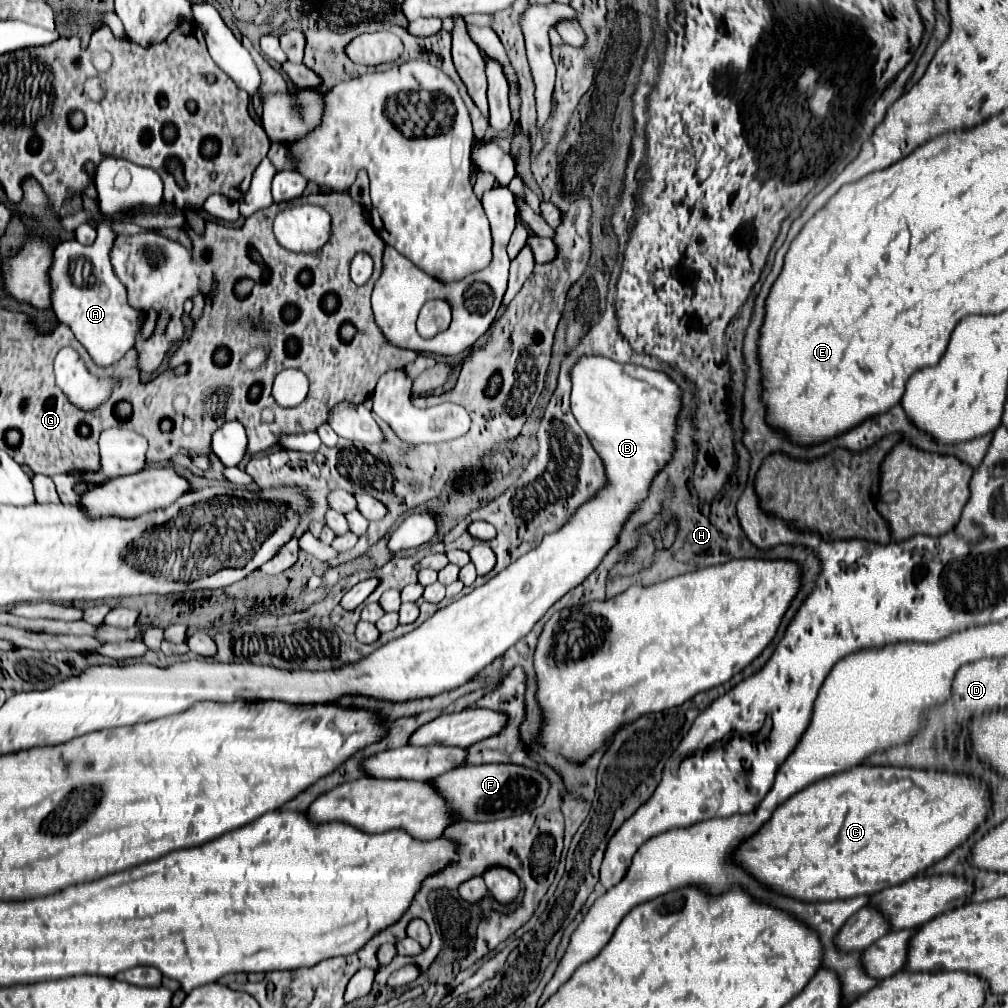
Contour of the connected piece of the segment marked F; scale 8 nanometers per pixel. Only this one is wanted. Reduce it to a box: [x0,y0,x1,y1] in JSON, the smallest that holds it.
[430,765,548,821]

